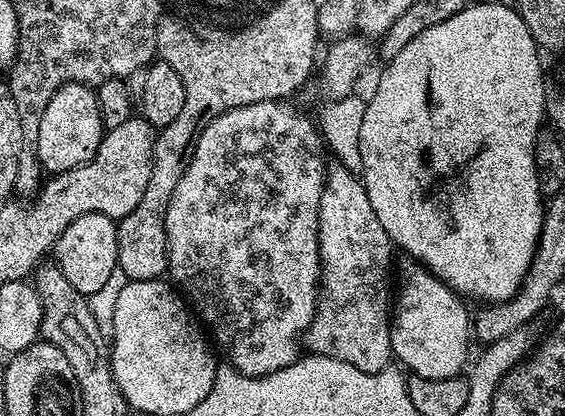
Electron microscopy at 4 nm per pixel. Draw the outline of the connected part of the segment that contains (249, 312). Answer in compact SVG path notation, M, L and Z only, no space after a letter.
M269 99L252 105L240 105L236 109L220 113L220 117L212 120L204 129L204 133L200 133L196 153L192 157L188 169L184 169L184 177L180 177L180 185L176 185L176 193L172 193L172 201L168 201L166 258L169 278L176 284L177 290L192 304L193 310L197 312L201 322L208 328L213 342L217 344L220 351L220 346L222 346L222 351L226 354L225 362L239 371L241 375L255 376L276 373L296 362L300 357L300 340L305 336L318 304L322 273L322 258L318 252L318 218L320 217L320 197L326 184L328 163L327 160L322 160L324 140L315 120L301 115L296 108L289 107L290 105L286 101Z

